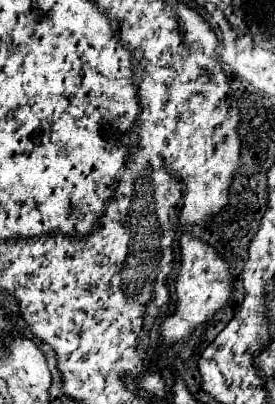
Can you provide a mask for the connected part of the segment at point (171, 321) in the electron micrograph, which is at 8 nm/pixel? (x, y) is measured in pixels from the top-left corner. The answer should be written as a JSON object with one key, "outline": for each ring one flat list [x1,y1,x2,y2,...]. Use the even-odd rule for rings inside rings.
{"outline":[[184,234,180,238,180,246,182,246,182,268,176,282,176,312,162,322,164,346,170,346,172,342,178,340,188,340,198,324,212,318,214,312,224,304,228,304,232,298,230,292,232,276,228,272,228,264,214,252,214,248,192,238,190,234]]}

